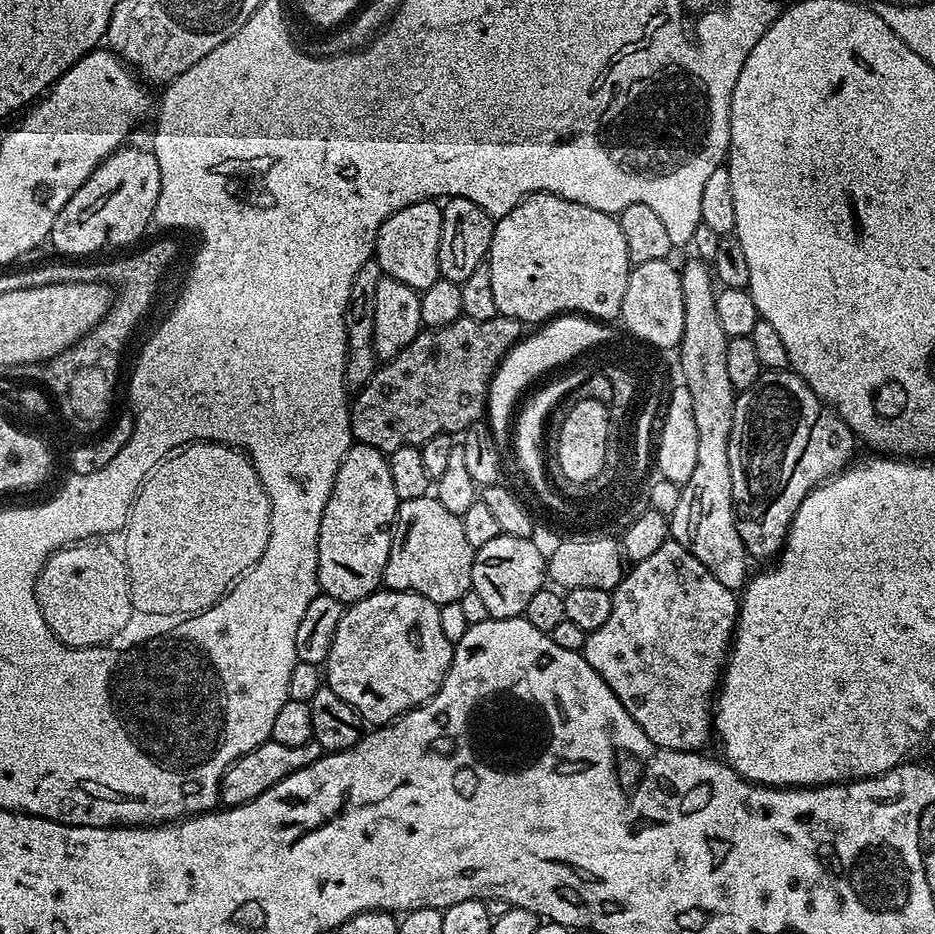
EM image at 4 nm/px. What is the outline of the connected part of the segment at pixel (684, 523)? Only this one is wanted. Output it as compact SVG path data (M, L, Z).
M691 258L679 269L680 281L682 282L682 294L686 302L686 322L682 326L682 338L678 345L678 355L682 358L682 366L678 370L682 377L682 382L690 390L690 403L694 405L694 426L698 430L698 462L694 465L694 474L690 474L690 478L682 485L680 497L678 498L678 506L674 506L674 510L670 513L670 536L671 539L677 540L682 546L686 546L686 550L690 550L690 554L694 554L694 558L698 558L698 562L702 562L706 566L706 570L710 570L710 574L714 574L714 578L718 578L718 582L722 582L722 586L733 590L743 589L744 585L750 579L750 571L748 572L748 562L750 555L748 549L744 545L744 541L738 534L736 529L736 510L732 507L732 483L730 482L730 454L728 447L730 446L730 426L732 425L732 415L734 414L734 402L738 395L735 388L730 382L730 373L726 371L726 346L728 345L729 336L722 330L721 324L718 322L718 306L716 305L717 289L712 288L714 285L714 273L705 261L699 258Z

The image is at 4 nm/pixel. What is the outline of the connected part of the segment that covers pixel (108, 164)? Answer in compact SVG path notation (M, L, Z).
M125 146L111 152L78 186L74 198L62 206L62 214L54 218L50 237L61 257L92 258L103 248L127 249L127 244L140 240L153 223L154 206L160 193L158 158L147 147Z

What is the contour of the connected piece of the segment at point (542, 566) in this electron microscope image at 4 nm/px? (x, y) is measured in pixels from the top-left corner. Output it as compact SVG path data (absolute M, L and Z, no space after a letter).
M500 535L476 549L472 567L472 591L482 598L489 617L505 620L511 616L523 616L526 602L546 584L546 556L540 553L535 539Z

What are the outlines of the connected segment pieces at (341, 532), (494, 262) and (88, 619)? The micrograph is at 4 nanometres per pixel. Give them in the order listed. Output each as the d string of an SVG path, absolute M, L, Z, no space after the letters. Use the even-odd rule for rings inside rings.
M353 443L346 458L342 458L342 466L334 478L334 490L330 490L330 498L322 514L322 526L318 530L318 578L323 595L338 598L347 606L381 587L392 545L392 528L389 525L396 519L400 502L394 494L388 456L369 444Z
M533 192L531 196L524 197L518 206L514 206L514 210L510 210L510 214L499 217L499 219L495 221L495 225L496 229L492 235L492 241L490 242L490 250L488 251L486 263L488 265L488 269L490 270L490 287L494 289L494 306L496 307L499 315L514 318L515 320L520 321L521 325L524 326L528 326L528 324L536 324L532 326L540 326L555 317L563 316L565 314L583 314L589 318L595 318L600 322L609 322L608 320L612 320L614 318L616 320L617 317L621 315L622 298L626 298L626 282L628 281L628 273L633 267L633 262L628 256L628 251L626 250L626 238L622 234L622 226L620 225L620 221L615 215L613 215L613 213L603 212L602 210L590 210L590 206L582 206L578 202L570 202L566 198L556 196L553 192Z
M106 542L100 544L84 544L78 548L72 548L68 552L62 552L56 556L42 580L40 580L39 608L44 618L50 620L52 628L60 634L60 640L68 642L72 638L81 636L108 636L112 634L128 616L128 602L132 596L126 596L126 578L124 578L124 566L120 564L118 556L112 548L108 548Z

